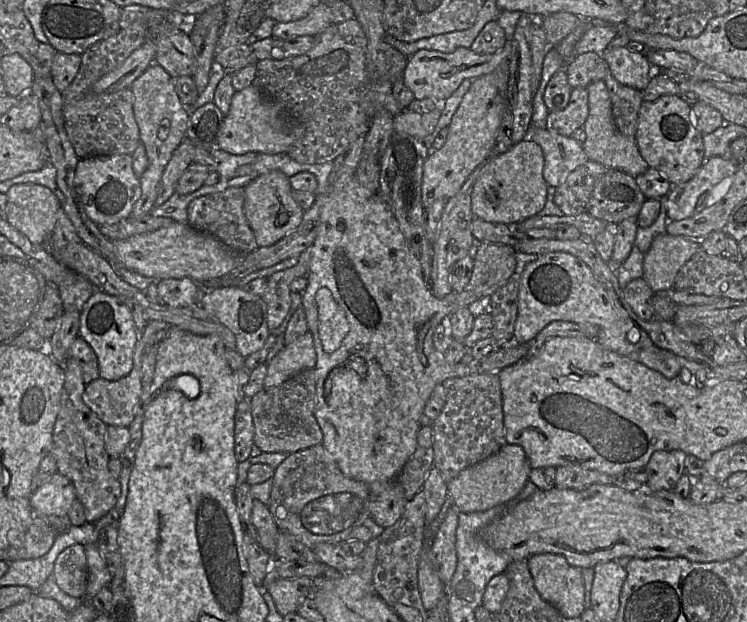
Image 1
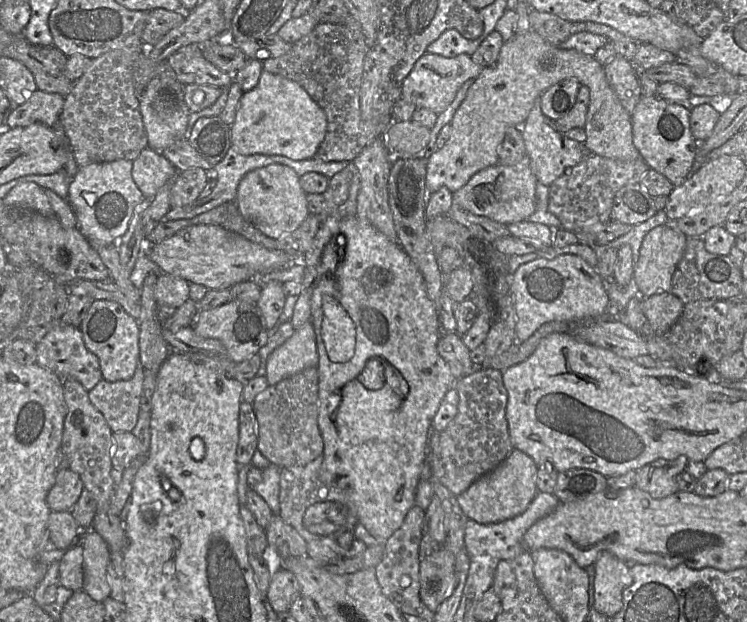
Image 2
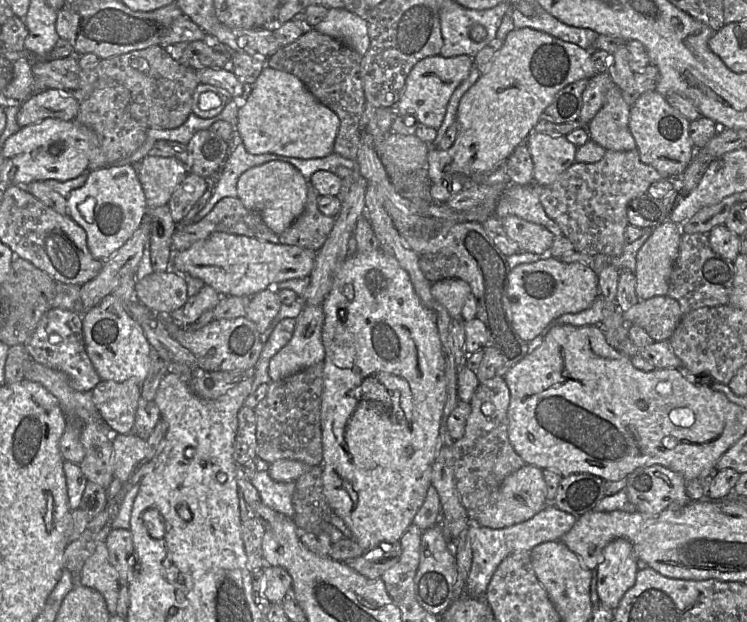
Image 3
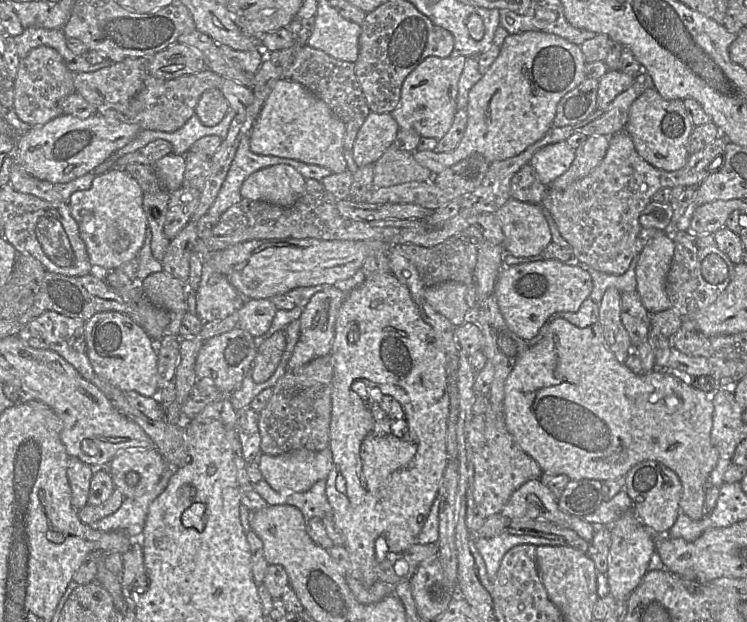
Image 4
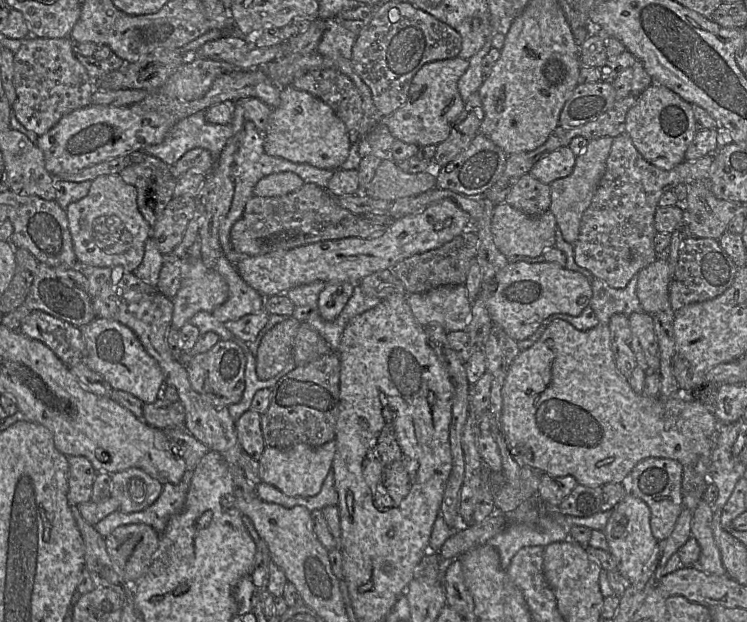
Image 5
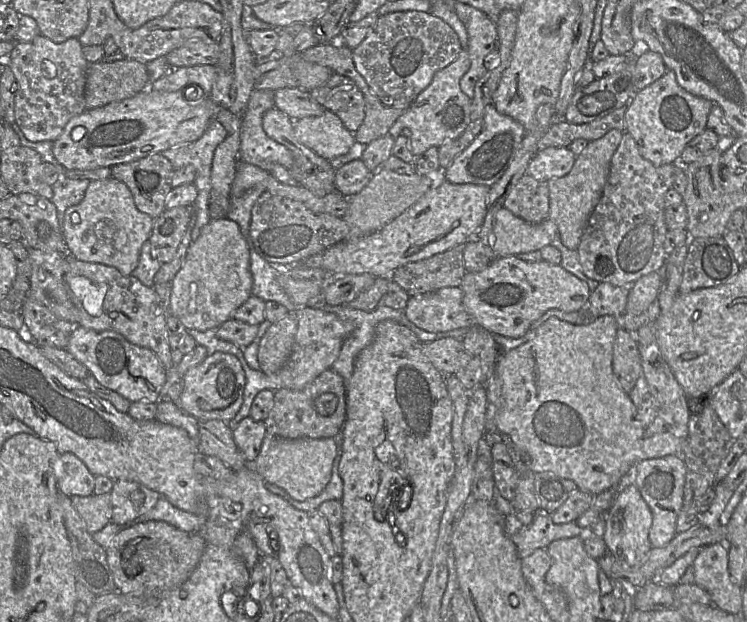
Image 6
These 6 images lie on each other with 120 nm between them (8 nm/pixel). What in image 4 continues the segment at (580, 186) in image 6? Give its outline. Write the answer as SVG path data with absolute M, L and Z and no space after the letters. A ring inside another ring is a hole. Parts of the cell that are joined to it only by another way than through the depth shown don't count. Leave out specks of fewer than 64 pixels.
M592 135L576 149L575 159L570 168L561 176L557 177L549 185L550 187L563 190L575 181L586 177L604 159L610 137L604 135Z

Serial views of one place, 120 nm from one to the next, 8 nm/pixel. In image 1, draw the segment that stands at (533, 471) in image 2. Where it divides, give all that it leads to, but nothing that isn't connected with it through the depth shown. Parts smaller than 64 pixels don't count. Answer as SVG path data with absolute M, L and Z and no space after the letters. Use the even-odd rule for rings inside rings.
M507 443L498 452L463 469L448 483L454 506L461 512L482 512L514 499L529 481L531 467L522 446Z

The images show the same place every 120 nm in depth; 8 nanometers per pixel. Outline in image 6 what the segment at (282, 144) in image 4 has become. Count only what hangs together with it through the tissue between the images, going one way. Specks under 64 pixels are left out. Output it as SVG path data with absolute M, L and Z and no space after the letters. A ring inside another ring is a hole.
M326 110L320 116L297 119L292 125L297 140L327 160L347 154L355 142L353 133L346 129L341 119L330 110Z

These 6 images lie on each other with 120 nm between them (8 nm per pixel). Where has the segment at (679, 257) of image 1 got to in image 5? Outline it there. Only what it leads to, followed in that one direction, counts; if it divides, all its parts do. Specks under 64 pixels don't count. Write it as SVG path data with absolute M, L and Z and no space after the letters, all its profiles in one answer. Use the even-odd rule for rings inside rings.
M658 257L653 263L637 274L637 296L644 312L653 315L671 307L669 300L670 266L668 260Z

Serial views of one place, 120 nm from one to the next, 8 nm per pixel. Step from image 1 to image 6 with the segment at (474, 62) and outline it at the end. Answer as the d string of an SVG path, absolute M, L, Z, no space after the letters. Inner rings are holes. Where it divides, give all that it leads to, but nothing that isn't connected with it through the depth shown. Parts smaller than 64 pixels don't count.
M466 49L447 66L438 70L429 85L424 88L389 128L388 134L394 139L405 136L409 149L420 156L430 147L440 147L445 141L459 137L470 120L471 99L460 89L460 79L470 67Z

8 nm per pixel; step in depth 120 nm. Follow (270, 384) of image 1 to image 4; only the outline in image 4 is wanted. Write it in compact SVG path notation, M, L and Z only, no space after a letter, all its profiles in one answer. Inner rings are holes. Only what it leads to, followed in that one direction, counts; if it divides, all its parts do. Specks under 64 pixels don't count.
M326 286L311 297L298 319L300 335L288 361L288 370L298 368L316 358L330 354L335 336L336 317L346 294L339 286Z

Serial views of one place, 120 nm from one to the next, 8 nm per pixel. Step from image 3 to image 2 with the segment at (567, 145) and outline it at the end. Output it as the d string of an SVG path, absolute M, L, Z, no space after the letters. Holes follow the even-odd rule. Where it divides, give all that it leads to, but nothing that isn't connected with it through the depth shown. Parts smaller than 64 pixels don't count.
M537 98L526 121L521 126L521 132L530 159L530 166L537 180L545 186L550 186L564 172L577 165L584 158L583 144L572 140L555 127L545 122L545 115L541 111L540 98Z

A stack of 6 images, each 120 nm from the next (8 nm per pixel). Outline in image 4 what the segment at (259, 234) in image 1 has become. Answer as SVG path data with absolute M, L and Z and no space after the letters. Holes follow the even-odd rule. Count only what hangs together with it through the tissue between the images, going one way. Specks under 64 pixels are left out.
M277 164L252 173L243 182L242 198L292 206L305 192L305 178L292 166Z

